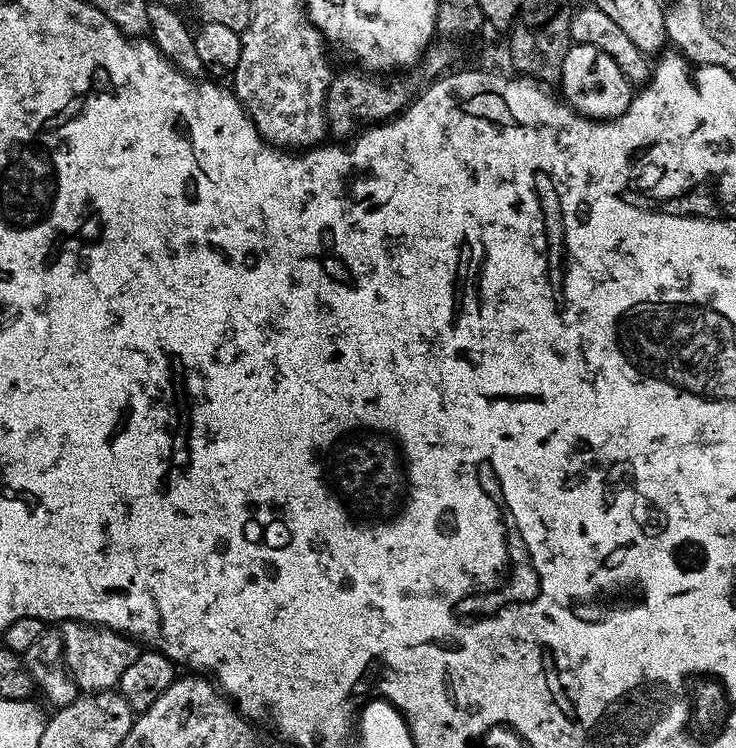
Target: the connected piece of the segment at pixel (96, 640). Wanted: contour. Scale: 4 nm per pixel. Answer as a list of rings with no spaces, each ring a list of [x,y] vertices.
[[[66,620],[58,629],[64,647],[64,665],[79,691],[84,694],[115,689],[120,683],[122,670],[126,670],[138,654],[137,641],[110,628],[84,624],[80,620]]]

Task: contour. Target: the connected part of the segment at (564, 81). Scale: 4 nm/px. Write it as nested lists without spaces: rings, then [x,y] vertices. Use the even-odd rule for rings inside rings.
[[[589,44],[569,47],[558,84],[564,87],[563,99],[573,110],[590,120],[615,120],[630,106],[634,95],[633,85],[629,84],[622,70],[618,70],[618,62],[614,62],[610,54]]]

